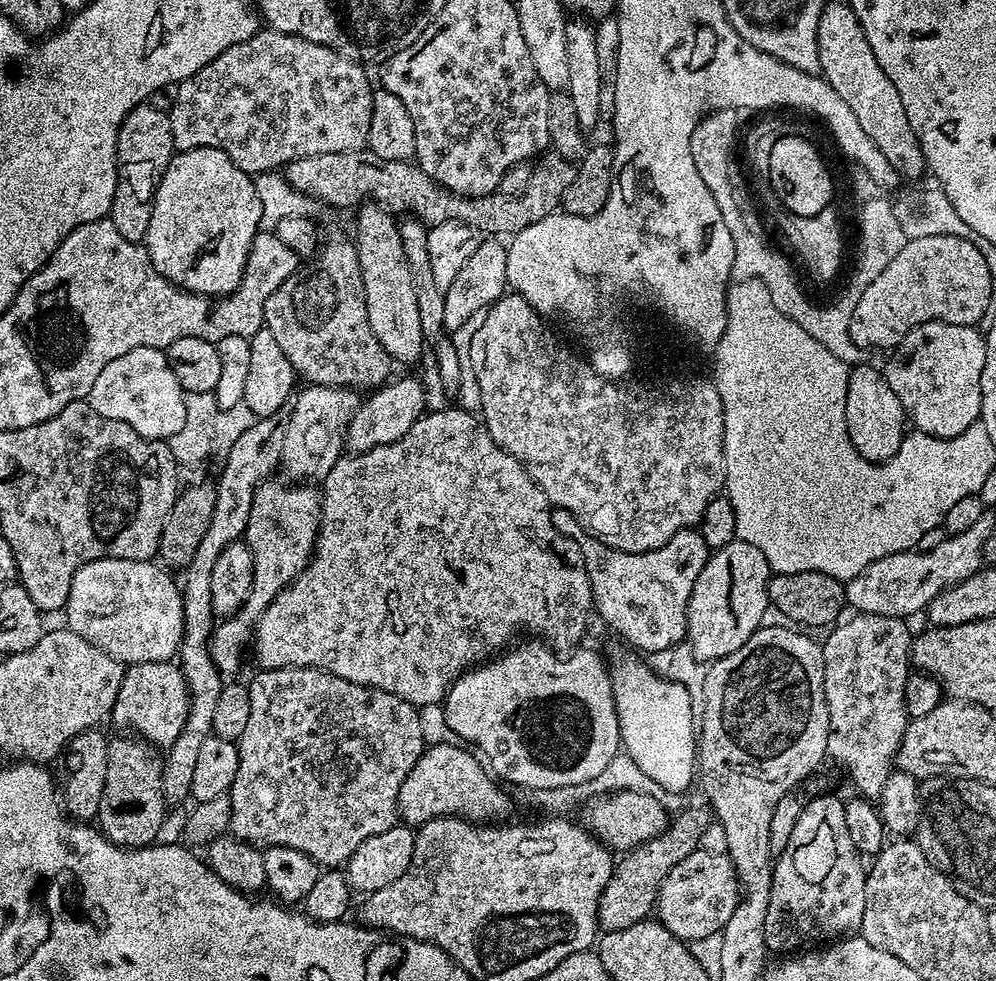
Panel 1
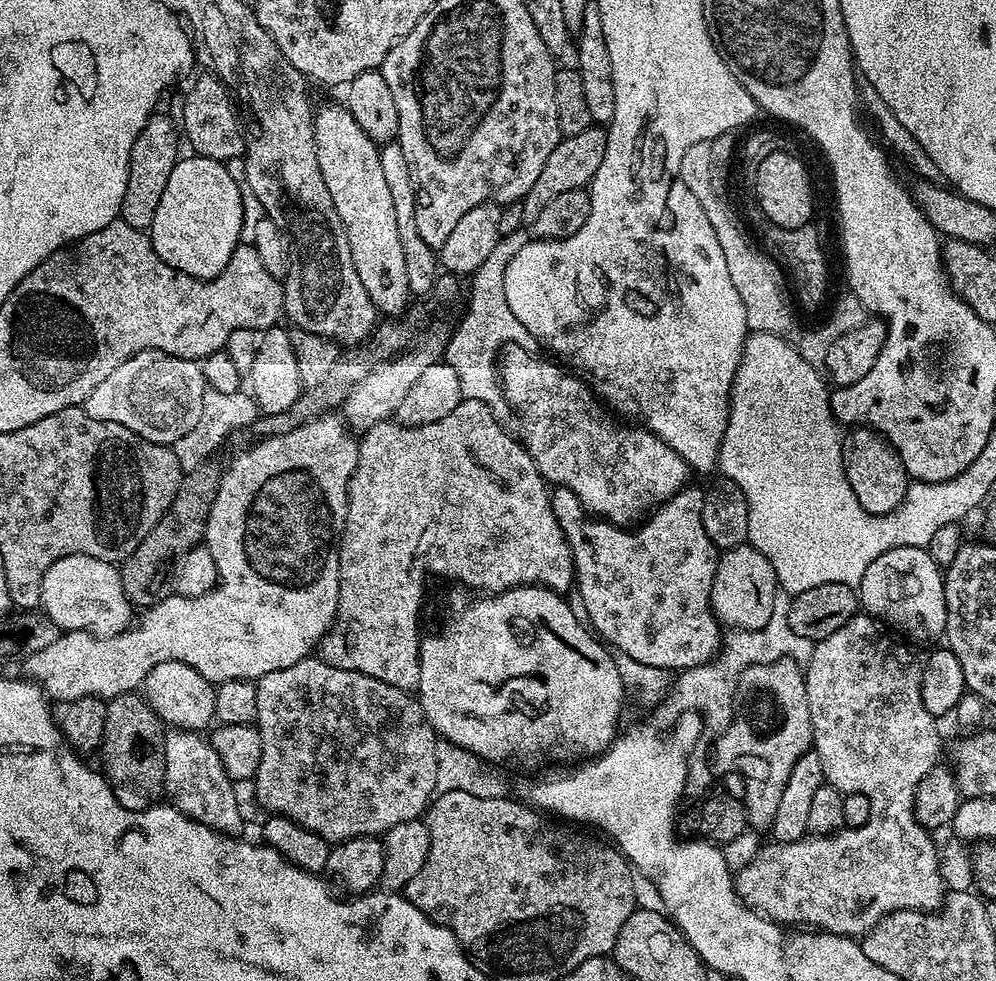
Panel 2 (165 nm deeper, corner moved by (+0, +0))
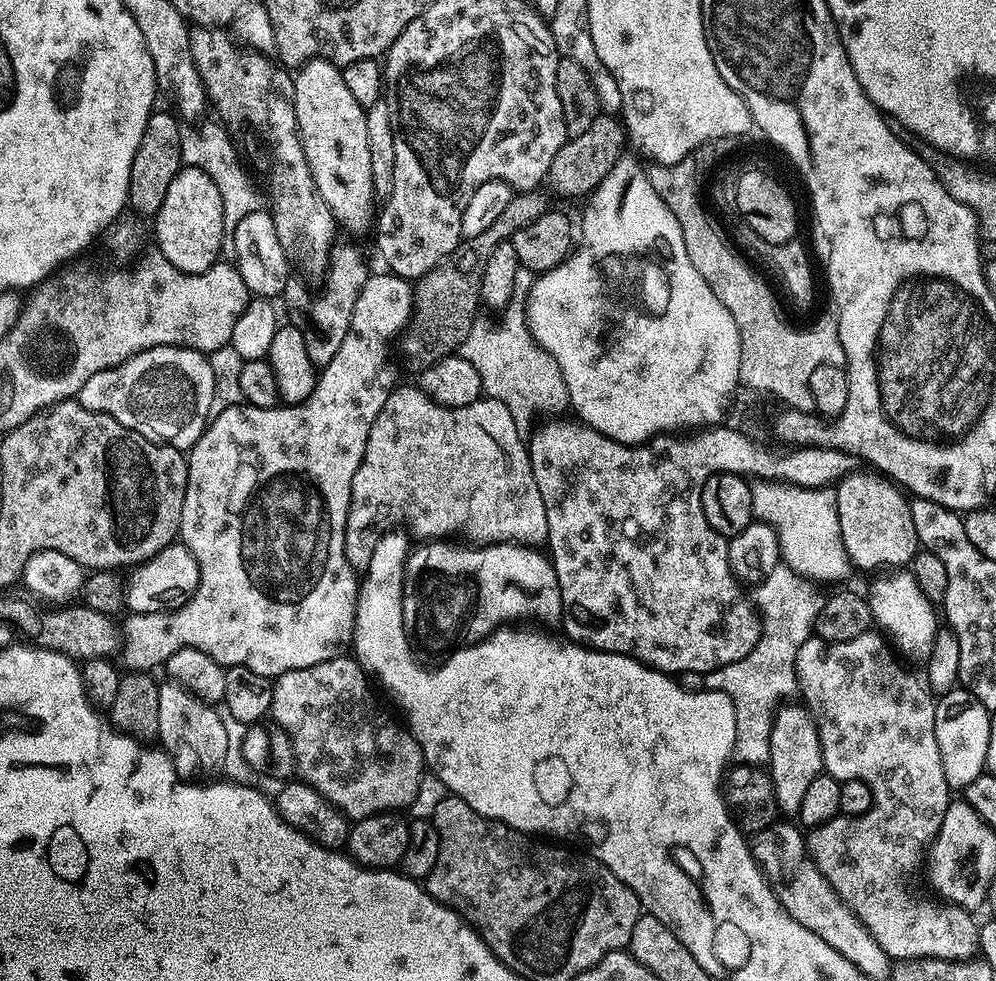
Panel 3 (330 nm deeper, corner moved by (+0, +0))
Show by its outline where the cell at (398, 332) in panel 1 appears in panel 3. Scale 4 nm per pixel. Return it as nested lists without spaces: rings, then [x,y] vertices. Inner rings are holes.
[[[307,60],[301,68],[295,69],[292,85],[296,91],[296,131],[300,133],[300,145],[310,166],[310,174],[318,194],[322,194],[337,223],[343,227],[345,225],[356,232],[371,229],[374,224],[374,213],[378,208],[378,197],[370,172],[370,146],[366,139],[365,108],[360,105],[358,98],[354,98],[354,94],[350,94],[343,71],[329,60]]]

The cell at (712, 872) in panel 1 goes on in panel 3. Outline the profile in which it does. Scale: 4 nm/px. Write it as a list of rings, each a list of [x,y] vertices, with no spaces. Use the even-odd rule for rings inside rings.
[[[869,630],[863,632],[858,638],[850,638],[850,642],[826,642],[819,638],[809,638],[808,641],[798,650],[798,658],[796,659],[796,682],[798,692],[801,692],[803,703],[809,712],[816,717],[816,725],[818,726],[819,738],[822,742],[822,758],[824,759],[824,772],[834,777],[835,780],[841,782],[846,780],[861,780],[870,786],[872,791],[872,809],[861,816],[846,816],[838,814],[832,820],[813,827],[807,833],[808,852],[812,856],[812,861],[818,866],[818,870],[822,870],[822,874],[826,878],[826,882],[830,882],[830,886],[840,897],[842,902],[846,902],[846,906],[856,917],[862,922],[862,926],[866,926],[866,930],[870,932],[874,938],[874,942],[878,942],[878,946],[882,946],[882,950],[886,950],[886,954],[892,957],[893,961],[897,960],[920,960],[924,956],[929,956],[935,960],[970,960],[979,953],[978,934],[980,933],[980,924],[975,920],[973,913],[965,908],[959,908],[956,904],[947,902],[937,902],[935,899],[924,900],[917,906],[916,912],[912,909],[912,898],[908,894],[908,878],[912,871],[916,868],[916,863],[925,859],[928,847],[932,845],[932,840],[938,834],[938,830],[942,826],[942,818],[946,818],[946,810],[950,803],[950,789],[946,782],[946,774],[942,774],[942,754],[938,754],[938,738],[934,738],[934,714],[936,713],[936,700],[933,693],[916,676],[911,676],[902,665],[899,664],[897,653],[890,647],[889,641],[885,639],[879,631]]]

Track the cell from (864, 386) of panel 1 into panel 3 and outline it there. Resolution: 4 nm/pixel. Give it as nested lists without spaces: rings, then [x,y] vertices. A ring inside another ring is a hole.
[[[853,470],[835,485],[838,524],[853,569],[900,570],[911,565],[921,547],[911,518],[909,497],[893,481],[872,470]]]

